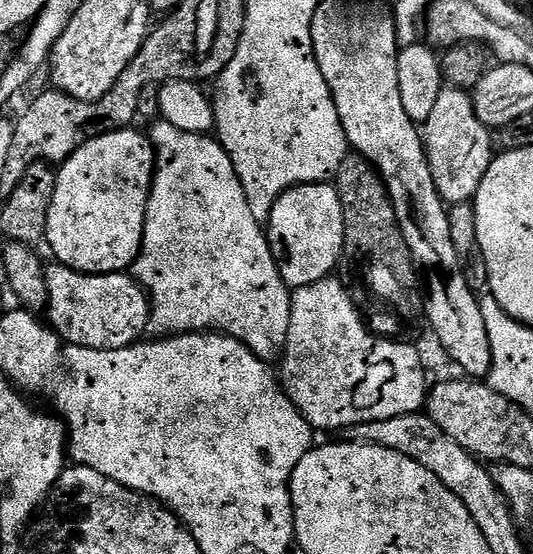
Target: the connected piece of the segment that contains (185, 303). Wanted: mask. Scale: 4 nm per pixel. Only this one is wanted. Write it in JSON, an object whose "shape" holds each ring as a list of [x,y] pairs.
{"shape":[[[156,121],[152,131],[150,130],[150,138],[156,153],[156,174],[152,177],[152,188],[148,194],[144,235],[140,241],[140,252],[137,254],[136,262],[130,268],[136,282],[144,288],[148,302],[152,304],[152,315],[148,318],[147,330],[156,337],[186,335],[189,333],[223,333],[234,337],[239,343],[245,343],[263,363],[275,364],[284,354],[286,341],[290,333],[292,291],[282,276],[280,276],[280,270],[274,261],[272,250],[268,244],[265,228],[254,217],[254,213],[250,213],[250,201],[246,201],[246,193],[242,189],[242,181],[238,177],[230,157],[215,138],[208,135],[186,133],[182,129],[174,129],[174,125],[163,121]]]}

